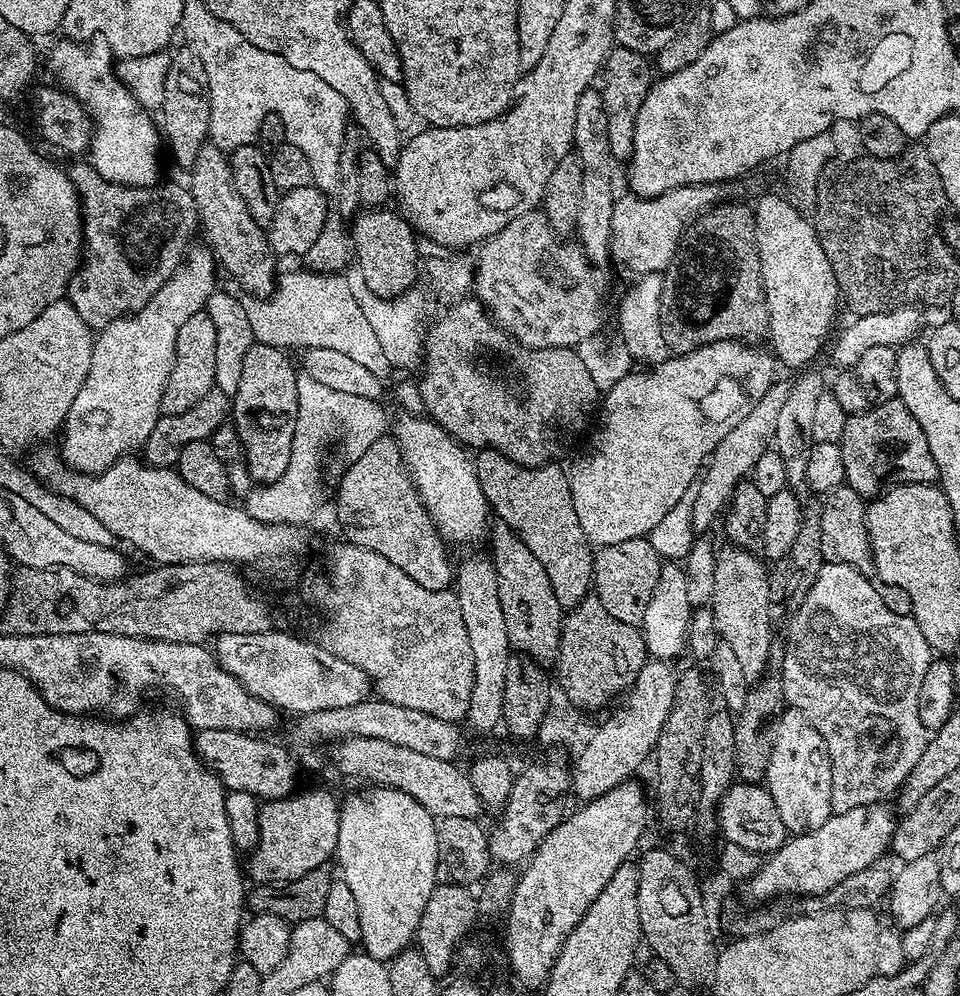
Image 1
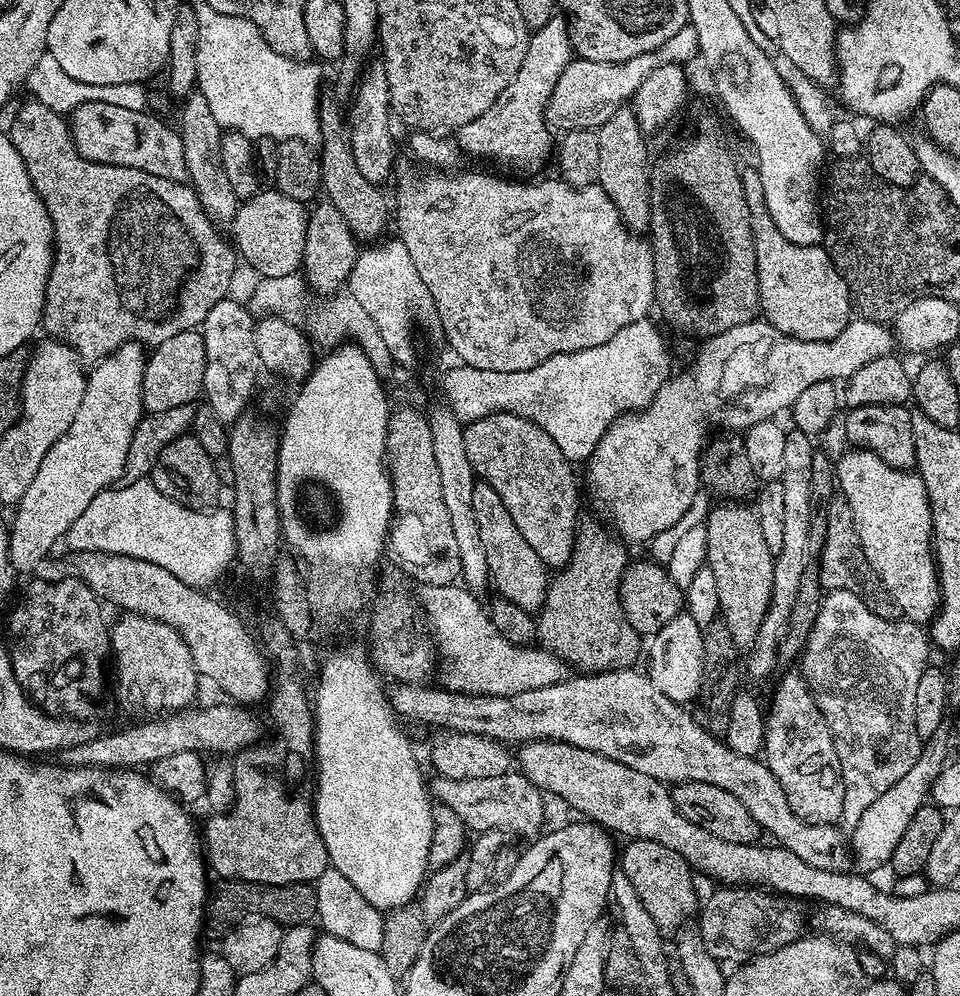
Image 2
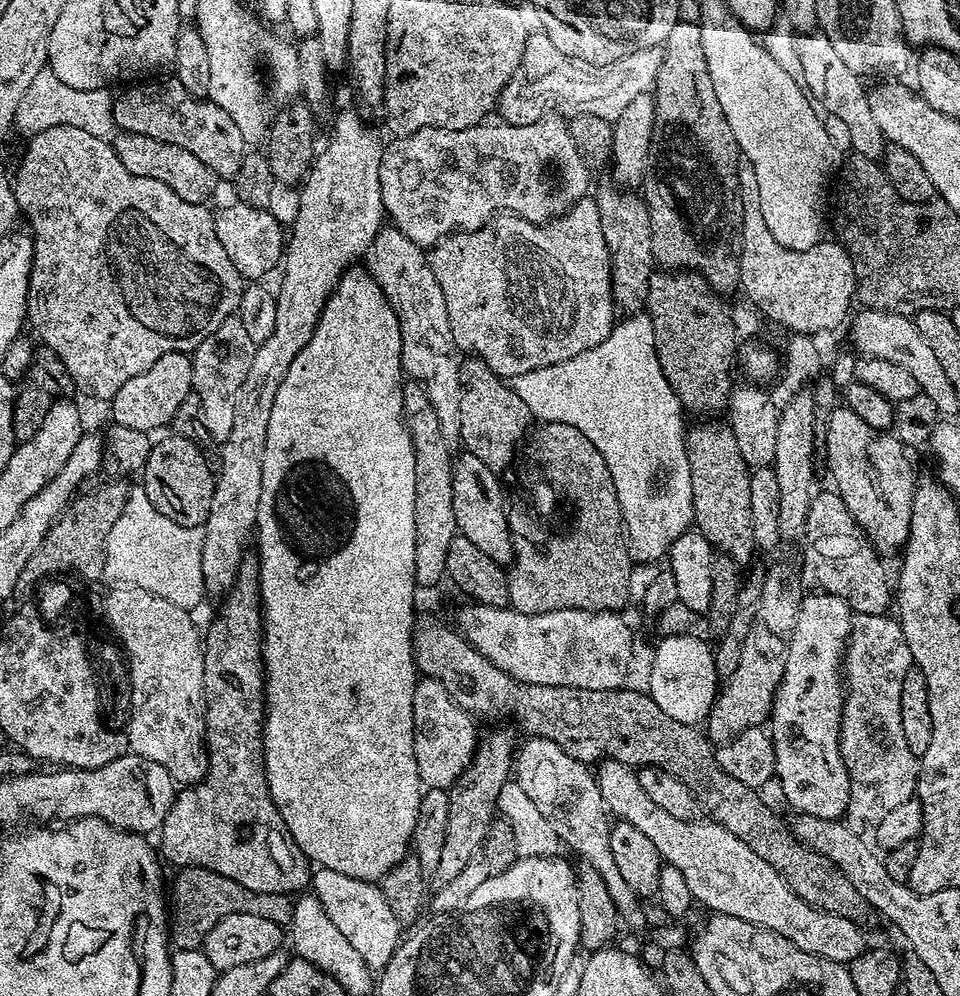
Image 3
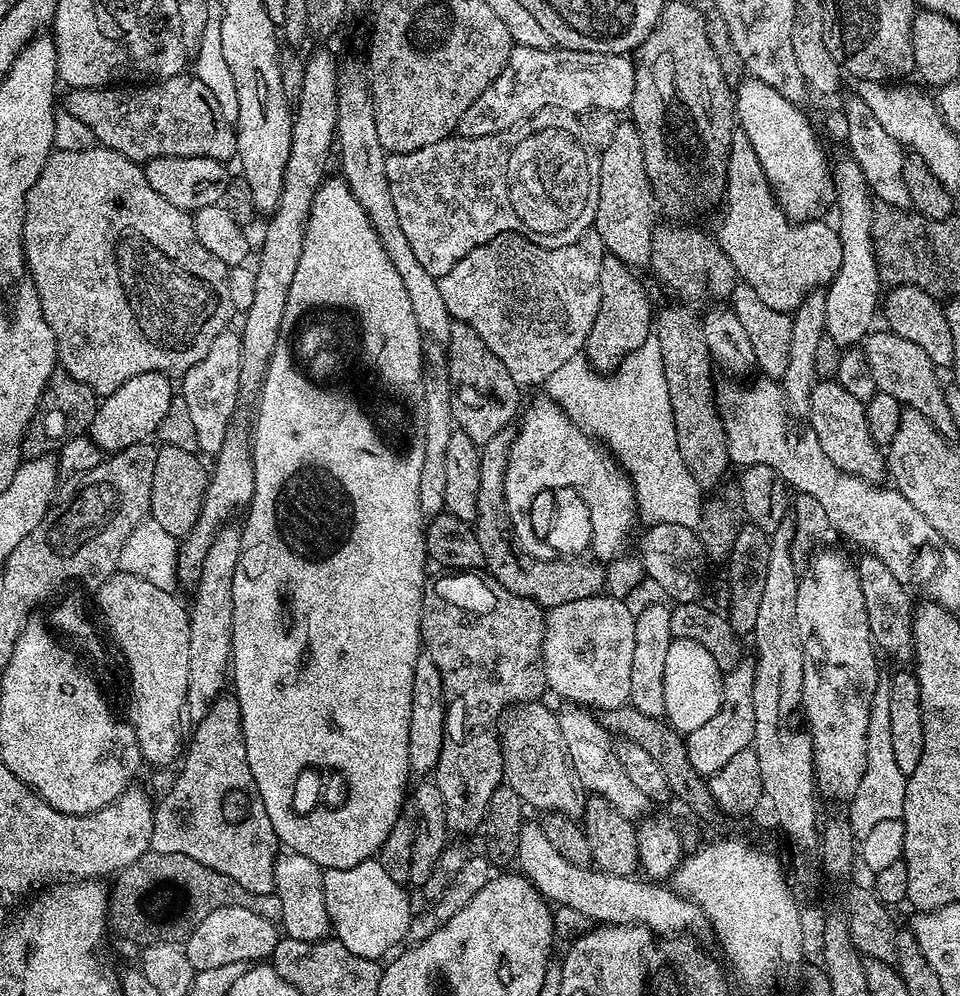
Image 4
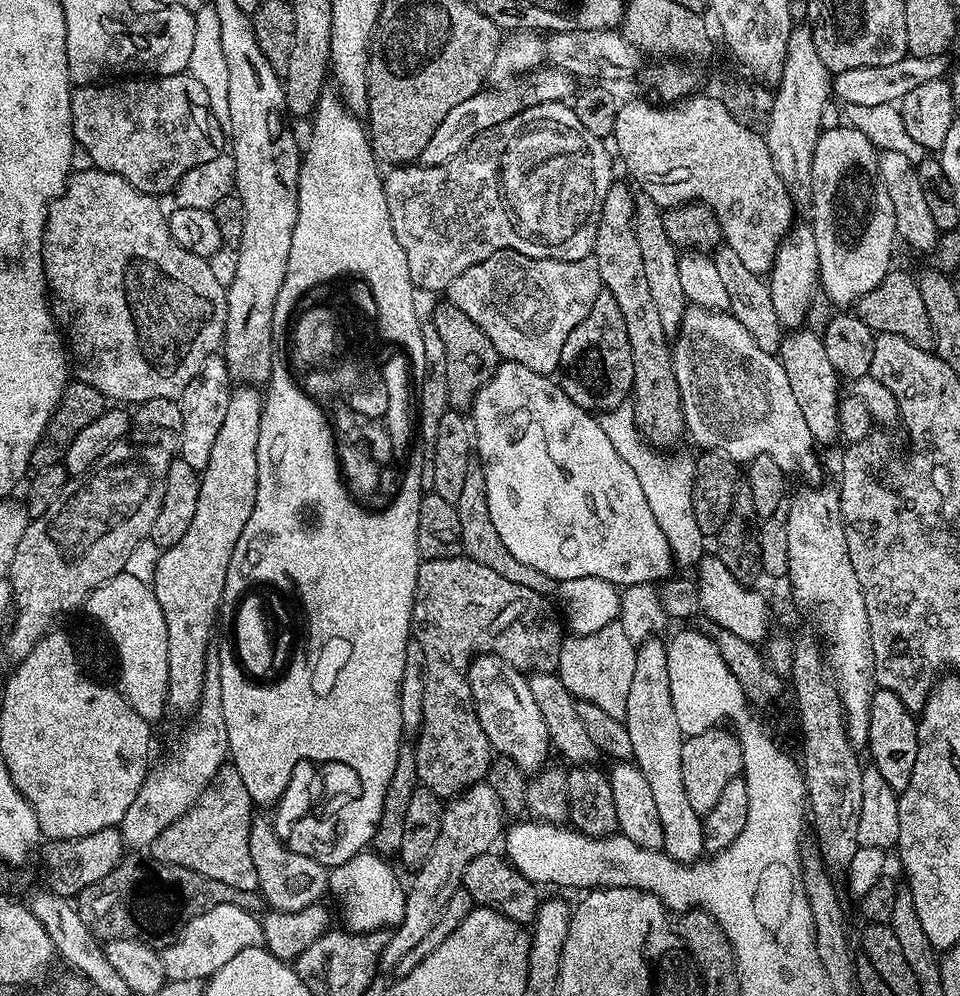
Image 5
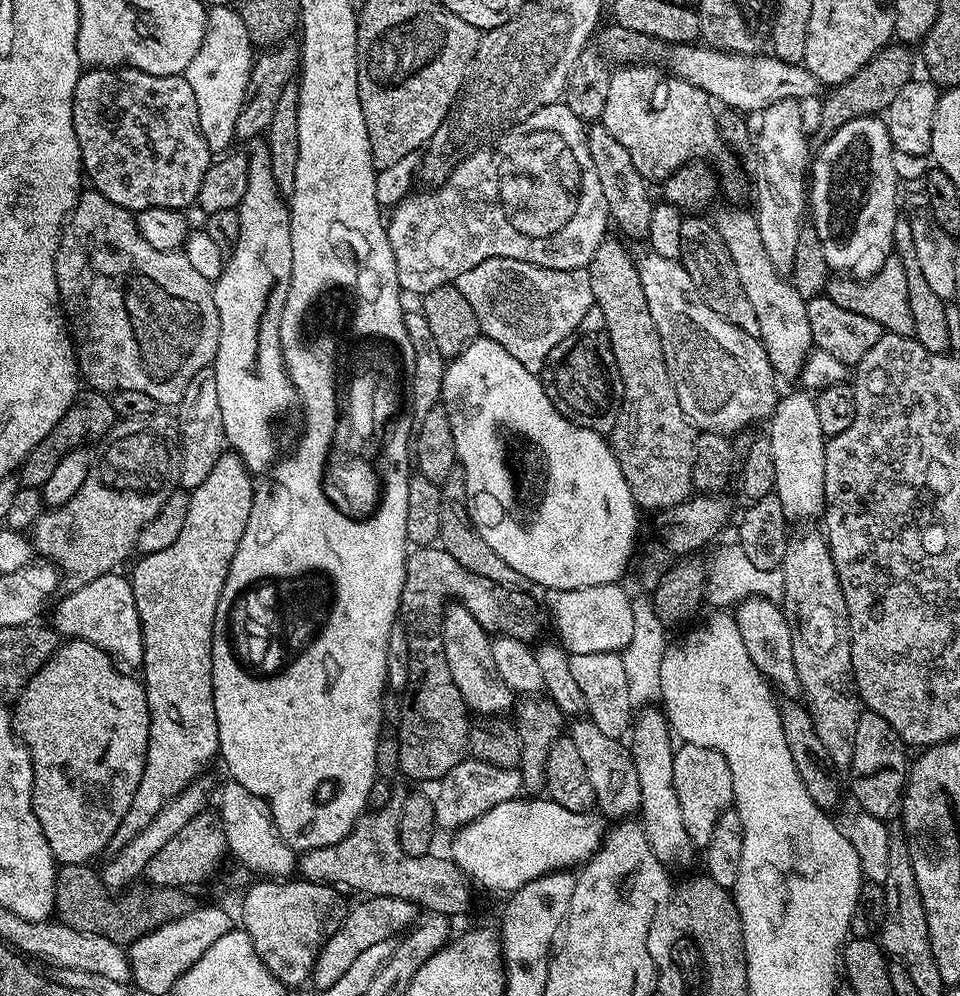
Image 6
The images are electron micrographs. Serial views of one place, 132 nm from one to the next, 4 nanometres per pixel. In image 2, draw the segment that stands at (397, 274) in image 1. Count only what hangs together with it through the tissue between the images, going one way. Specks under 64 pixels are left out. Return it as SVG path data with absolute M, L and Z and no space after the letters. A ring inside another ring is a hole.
M321 99L320 139L318 155L320 158L320 182L327 203L336 208L349 230L360 242L372 242L385 235L384 227L390 224L390 200L384 197L384 188L366 182L358 165L354 163L354 154L350 150L350 142L346 131L346 116L340 112L340 104L336 100Z

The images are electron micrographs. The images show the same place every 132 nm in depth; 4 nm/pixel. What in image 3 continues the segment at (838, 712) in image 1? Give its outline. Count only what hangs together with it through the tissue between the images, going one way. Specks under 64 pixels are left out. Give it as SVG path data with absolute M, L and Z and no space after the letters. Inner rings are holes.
M891 615L861 616L852 621L852 638L846 653L844 682L844 713L840 723L840 749L850 778L850 802L846 813L849 828L861 834L874 830L901 802L916 795L916 777L920 775L918 758L910 754L910 746L902 730L902 681L914 666L906 634L902 634L899 619Z

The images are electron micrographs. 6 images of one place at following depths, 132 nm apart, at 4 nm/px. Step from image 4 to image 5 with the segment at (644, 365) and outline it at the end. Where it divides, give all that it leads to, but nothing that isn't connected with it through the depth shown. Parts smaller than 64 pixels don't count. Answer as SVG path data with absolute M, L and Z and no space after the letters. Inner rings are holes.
M625 402L619 404L617 408L613 408L611 412L603 413L599 417L602 430L606 430L606 438L610 438L610 442L614 445L614 450L618 450L618 454L622 454L622 458L626 458L626 462L630 466L630 470L634 470L635 476L638 478L639 484L642 486L642 494L646 494L646 502L650 502L650 510L654 514L654 522L658 522L658 526L662 528L662 534L666 534L666 538L672 547L672 558L677 565L680 564L684 568L696 566L706 553L704 540L706 533L698 526L698 522L694 519L694 470L696 469L695 459L684 452L676 452L673 456L663 456L663 451L657 450L653 445L649 444L640 431L636 429L636 419L634 418L634 410L631 403Z

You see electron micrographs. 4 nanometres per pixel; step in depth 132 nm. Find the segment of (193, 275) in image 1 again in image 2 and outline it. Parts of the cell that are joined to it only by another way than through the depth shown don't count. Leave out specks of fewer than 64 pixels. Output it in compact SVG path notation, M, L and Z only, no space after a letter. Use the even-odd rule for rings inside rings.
M133 342L114 350L105 360L95 365L93 372L86 376L82 403L74 414L70 428L46 452L42 463L26 493L17 501L14 520L9 525L8 559L15 573L30 573L46 556L57 541L65 537L74 520L80 518L92 498L100 491L111 487L120 479L125 470L126 454L129 453L133 432L144 417L144 361L146 352L141 345Z

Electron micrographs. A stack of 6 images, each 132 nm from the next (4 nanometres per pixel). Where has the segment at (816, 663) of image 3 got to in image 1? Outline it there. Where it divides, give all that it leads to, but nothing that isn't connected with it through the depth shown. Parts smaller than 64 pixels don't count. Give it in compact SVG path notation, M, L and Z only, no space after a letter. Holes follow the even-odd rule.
M790 707L784 709L782 722L778 722L778 738L774 742L774 754L770 754L766 787L770 798L774 798L774 806L778 806L778 814L782 817L789 834L818 830L818 826L822 826L834 814L830 802L832 759L822 734L818 734L818 730L810 726L810 718L806 718L802 710Z

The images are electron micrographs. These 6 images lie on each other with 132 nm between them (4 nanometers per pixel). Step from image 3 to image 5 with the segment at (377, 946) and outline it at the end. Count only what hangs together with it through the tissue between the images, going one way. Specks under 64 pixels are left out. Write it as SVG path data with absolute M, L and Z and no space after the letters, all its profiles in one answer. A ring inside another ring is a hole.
M372 850L359 852L354 858L342 862L328 874L328 892L336 895L340 912L344 915L343 927L349 932L371 932L378 928L393 929L404 921L406 888L396 877L385 857Z

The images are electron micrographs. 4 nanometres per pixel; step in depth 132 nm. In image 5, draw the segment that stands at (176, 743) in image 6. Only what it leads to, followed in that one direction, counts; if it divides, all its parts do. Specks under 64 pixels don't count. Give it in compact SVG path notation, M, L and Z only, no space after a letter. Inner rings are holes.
M248 386L231 389L226 418L218 429L218 439L210 449L210 462L206 462L200 478L194 522L190 522L179 542L159 553L153 572L152 592L158 598L158 606L162 606L162 618L166 618L171 711L191 713L200 700L210 655L208 643L211 640L213 643L224 598L226 570L234 546L238 546L238 537L250 519L250 510L254 510L254 498L258 494L258 426L264 409L264 396L256 392L259 391Z

